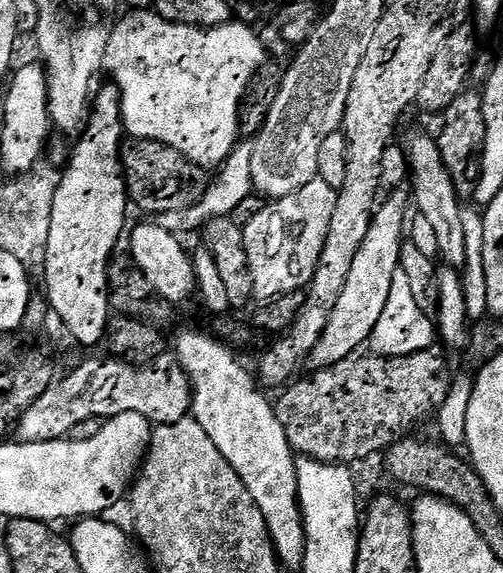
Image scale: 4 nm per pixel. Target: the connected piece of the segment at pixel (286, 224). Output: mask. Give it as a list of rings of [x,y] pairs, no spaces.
[[[319,178],[311,180],[294,194],[265,203],[262,214],[246,225],[244,237],[248,265],[254,293],[261,301],[307,289],[326,242],[326,230],[330,230],[330,218],[336,209],[336,193]]]

